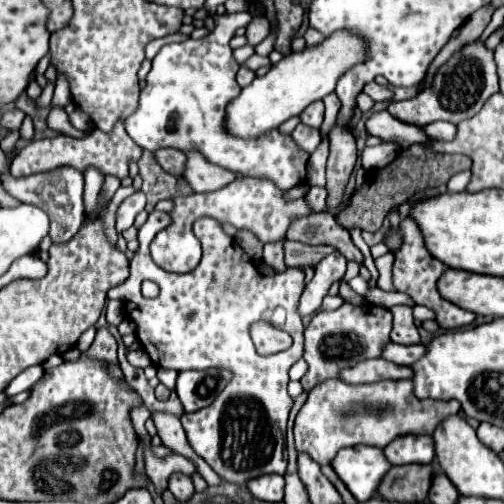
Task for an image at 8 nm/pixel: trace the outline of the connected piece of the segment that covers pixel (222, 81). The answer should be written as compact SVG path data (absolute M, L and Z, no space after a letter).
M236 12L218 16L216 26L210 34L200 40L188 38L162 46L160 54L152 60L146 86L140 90L138 108L126 118L124 126L128 136L150 152L158 148L198 150L208 162L242 172L244 176L272 178L280 188L288 190L306 180L308 154L300 150L290 136L282 136L278 130L270 130L254 140L238 140L224 134L224 110L226 102L240 94L236 82L236 70L240 68L232 56L230 38L234 30L246 26L252 20L250 12Z

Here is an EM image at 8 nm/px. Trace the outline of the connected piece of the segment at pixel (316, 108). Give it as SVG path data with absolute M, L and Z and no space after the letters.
M314 102L310 104L302 114L300 114L300 120L302 124L306 126L312 126L312 128L320 128L322 120L324 120L324 102Z

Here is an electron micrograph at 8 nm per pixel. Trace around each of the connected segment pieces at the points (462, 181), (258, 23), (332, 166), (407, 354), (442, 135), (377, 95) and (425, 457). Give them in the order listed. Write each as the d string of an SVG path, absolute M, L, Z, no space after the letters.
M470 170L460 172L460 174L454 174L454 176L450 178L450 182L448 182L448 192L450 192L450 194L460 194L460 192L466 190L468 182L470 182Z
M266 16L254 18L254 20L246 26L246 38L248 38L248 44L250 44L250 46L258 46L268 34L270 34L270 24L268 24L268 18L266 18Z
M338 124L332 126L328 140L330 140L330 156L328 156L328 166L326 166L326 180L328 180L326 182L326 186L328 186L326 202L330 206L338 206L344 186L354 170L358 154L356 154L354 136Z
M386 344L382 356L388 360L388 362L394 362L394 364L400 364L400 366L412 366L412 362L416 362L422 354L424 354L426 346L424 344L416 344L416 346L402 346L402 344Z
M432 122L422 126L422 130L434 140L448 140L448 138L454 138L456 134L456 126L452 122Z
M368 82L364 86L364 92L372 98L372 100L392 100L392 92L386 86L380 86L376 82Z
M406 434L396 438L396 442L390 442L384 452L388 454L388 460L398 464L412 464L412 462L432 462L434 460L434 440L432 436L414 436Z

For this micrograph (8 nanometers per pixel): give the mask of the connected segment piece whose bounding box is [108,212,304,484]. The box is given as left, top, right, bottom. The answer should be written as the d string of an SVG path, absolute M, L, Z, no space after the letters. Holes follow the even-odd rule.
M150 212L144 226L138 230L140 248L134 252L134 258L130 262L130 278L126 284L108 290L108 300L120 300L126 306L126 314L136 324L136 336L142 342L144 350L148 352L152 364L158 364L160 368L168 368L168 370L222 368L234 374L234 380L226 384L226 388L212 402L210 410L192 412L188 414L188 418L182 416L182 424L186 428L190 446L212 466L212 470L222 480L234 484L246 484L248 480L264 474L284 474L286 472L284 436L286 436L288 412L292 408L292 398L286 392L288 370L296 360L302 358L302 350L304 350L304 336L302 336L304 326L300 316L296 314L296 298L300 298L300 290L304 290L304 272L300 268L288 268L286 272L274 276L260 274L252 264L252 258L238 244L238 240L224 232L222 222L206 216L194 222L194 234L202 244L200 264L188 274L164 272L162 268L156 268L156 264L152 262L148 246L152 238L158 234L158 228L166 228L166 222L170 222L170 216L166 212ZM144 280L152 280L160 286L158 298L152 300L142 298L140 284ZM258 320L272 322L272 326L276 328L284 328L284 332L292 336L294 344L280 354L260 356L250 340L250 326Z

